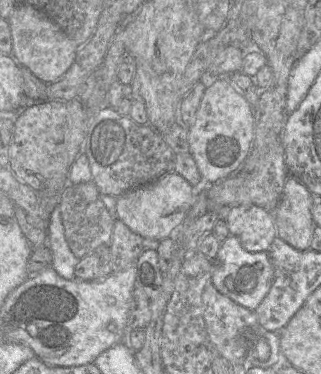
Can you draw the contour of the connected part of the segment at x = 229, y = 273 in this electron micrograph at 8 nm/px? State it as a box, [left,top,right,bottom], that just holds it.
[211,234,274,311]

